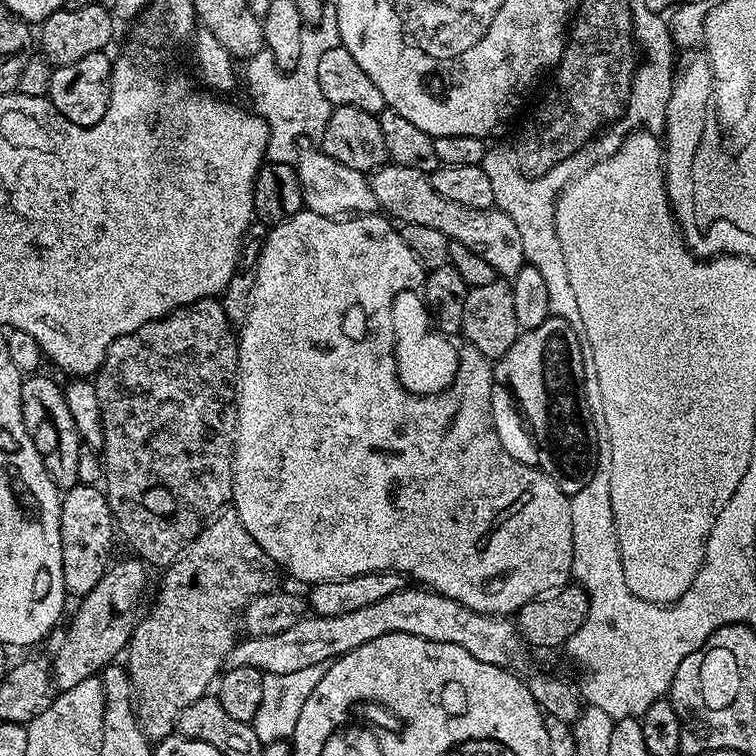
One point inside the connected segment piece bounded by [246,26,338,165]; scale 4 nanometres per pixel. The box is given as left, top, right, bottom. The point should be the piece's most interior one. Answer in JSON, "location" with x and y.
{"location":[292,103]}

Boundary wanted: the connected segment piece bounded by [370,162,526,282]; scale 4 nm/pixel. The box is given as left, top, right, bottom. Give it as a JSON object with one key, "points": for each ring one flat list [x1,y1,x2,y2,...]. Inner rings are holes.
{"points":[[391,162,383,168,377,168,371,173,370,183,376,203,389,217,404,224,430,226,430,230,438,230,446,234,449,241,457,240,474,250,490,266,494,266,497,277,512,281,525,266,524,251,522,250,522,234,518,234,518,226,510,222,506,213,499,210,470,210,458,202,450,202,434,190,431,179,418,170,410,170,406,166,398,166],[397,216,397,217,396,217]]}

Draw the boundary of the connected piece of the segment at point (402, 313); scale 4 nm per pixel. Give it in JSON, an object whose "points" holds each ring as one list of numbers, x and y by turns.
{"points":[[421,295,396,296,391,308,391,326,396,376,406,391,432,398,455,385,457,370,460,369,459,349,449,337,432,329,431,313]]}

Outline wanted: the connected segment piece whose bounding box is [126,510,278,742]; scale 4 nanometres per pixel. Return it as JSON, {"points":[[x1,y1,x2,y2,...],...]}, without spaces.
{"points":[[224,510,213,516,188,545,188,549,168,565,163,573,165,576,160,584,160,593,156,596,156,605,149,610,148,617,145,620,143,617,132,629,126,661,128,676,132,680,136,717,149,741,159,742,173,735,182,710,186,710,190,702,198,702,198,698,209,695,222,672,220,660,222,664,238,643,237,614,243,613,245,606,255,596,277,591,275,571,273,561,253,542,235,510]]}

